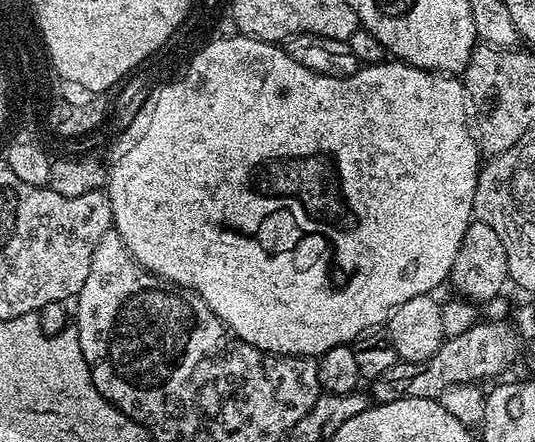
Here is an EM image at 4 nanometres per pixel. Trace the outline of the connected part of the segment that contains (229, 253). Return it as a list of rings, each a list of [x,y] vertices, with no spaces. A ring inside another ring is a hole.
[[[237,36],[235,38],[213,37],[192,58],[188,71],[180,79],[166,83],[161,89],[155,90],[139,108],[134,118],[129,122],[124,132],[119,136],[108,159],[112,173],[106,181],[106,193],[112,205],[112,225],[122,236],[126,248],[151,274],[156,274],[163,281],[170,282],[174,286],[185,286],[187,290],[193,290],[200,294],[206,304],[210,304],[210,312],[218,316],[224,325],[232,331],[236,338],[246,340],[246,344],[258,347],[269,354],[294,354],[297,356],[319,356],[335,346],[347,346],[355,343],[355,338],[363,330],[371,326],[383,327],[388,317],[396,311],[396,307],[406,300],[414,300],[419,294],[432,294],[436,292],[443,282],[449,281],[454,264],[454,256],[458,256],[458,248],[462,248],[462,236],[466,236],[466,228],[473,222],[474,192],[480,179],[482,169],[482,155],[479,145],[470,129],[470,103],[468,93],[464,91],[464,83],[459,77],[450,74],[441,74],[431,70],[423,70],[417,66],[410,66],[399,60],[385,60],[376,66],[361,65],[350,76],[345,78],[331,78],[322,76],[318,72],[310,72],[310,68],[302,68],[298,60],[294,60],[288,54],[283,45],[263,42],[257,38]]]

